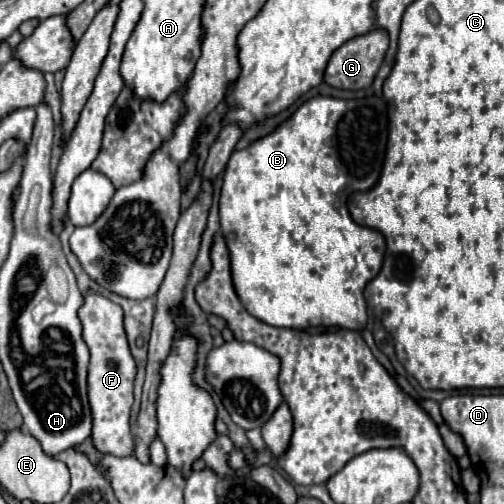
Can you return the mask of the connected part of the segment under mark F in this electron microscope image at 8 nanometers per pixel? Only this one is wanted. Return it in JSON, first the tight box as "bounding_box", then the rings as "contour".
{"bounding_box":[79,293,137,457],"contour":[[[87,293],[79,311],[83,323],[83,339],[91,351],[89,361],[89,403],[93,415],[93,443],[101,453],[125,457],[133,453],[133,433],[129,429],[129,409],[133,403],[133,379],[137,373],[123,331],[123,311],[109,299]]]}

